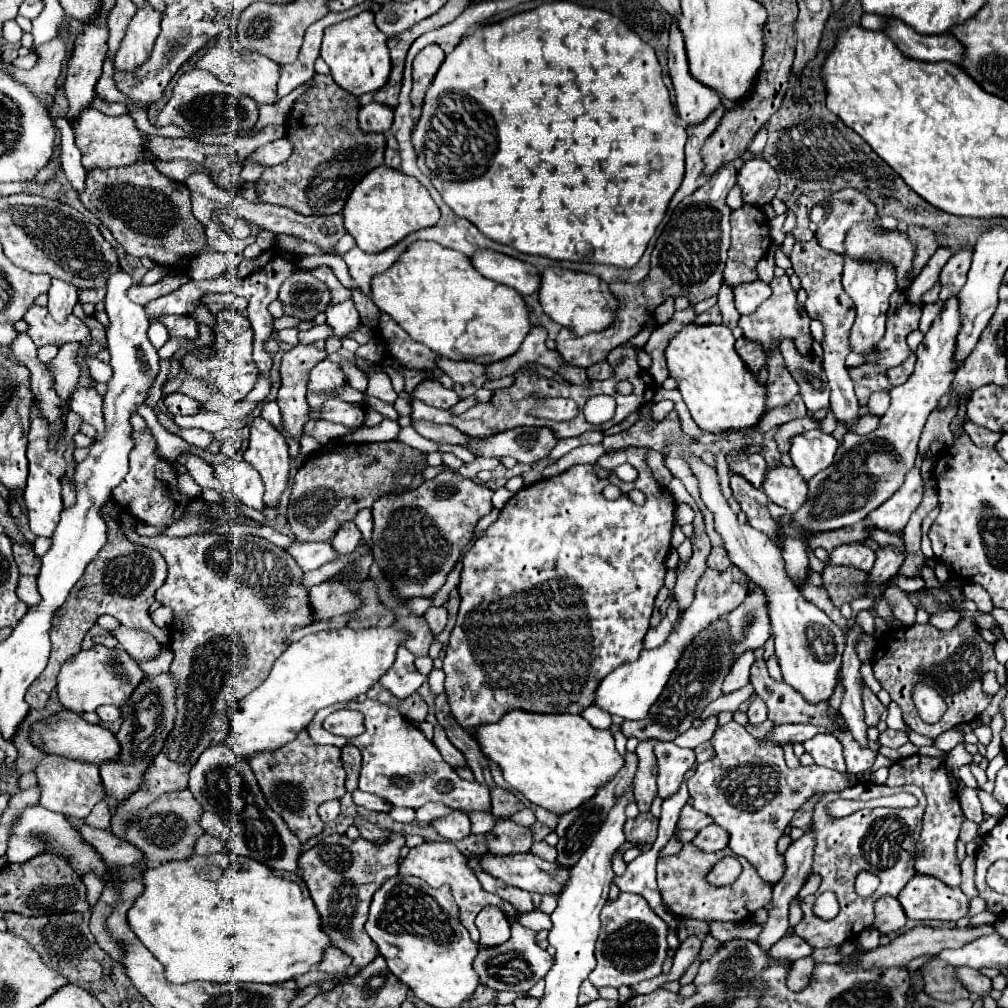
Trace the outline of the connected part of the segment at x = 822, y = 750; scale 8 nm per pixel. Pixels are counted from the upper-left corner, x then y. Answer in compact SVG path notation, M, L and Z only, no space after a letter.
M816 735L814 739L808 739L804 743L804 749L806 749L806 753L812 755L816 765L834 769L838 773L846 773L842 745L834 735Z

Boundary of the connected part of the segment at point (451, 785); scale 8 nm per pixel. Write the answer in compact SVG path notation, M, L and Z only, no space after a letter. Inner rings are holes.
M366 699L364 703L350 701L350 703L336 703L330 705L322 711L318 711L308 727L310 737L316 743L322 745L354 745L362 753L362 773L360 773L360 791L368 791L374 795L380 795L392 805L400 807L412 807L418 809L430 801L448 805L456 811L486 811L492 813L492 803L490 803L490 793L478 793L480 785L476 781L464 781L456 775L456 771L442 759L440 751L434 747L430 739L424 737L420 729L416 729L406 717L402 717L394 707L382 705L378 701ZM338 709L354 709L364 715L364 733L352 739L338 737L328 733L322 723L324 719L338 711Z

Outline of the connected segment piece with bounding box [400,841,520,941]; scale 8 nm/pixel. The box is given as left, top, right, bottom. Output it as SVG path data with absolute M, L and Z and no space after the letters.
M426 841L426 843L422 843L420 847L410 849L406 861L404 861L402 867L400 867L400 873L402 873L402 875L420 877L422 881L426 881L426 883L428 883L430 887L434 887L434 889L438 889L438 887L442 887L442 885L450 885L450 893L452 893L452 897L456 899L458 907L460 907L460 921L462 921L462 925L468 929L468 933L470 933L470 937L472 937L474 941L480 939L478 929L476 929L476 925L474 925L474 919L476 919L476 915L478 915L484 907L494 905L494 907L498 907L500 911L504 911L508 919L512 919L512 917L516 919L516 917L520 915L520 911L518 911L512 903L508 903L508 901L504 901L504 899L500 899L498 895L488 893L488 891L482 889L482 885L478 883L478 877L474 875L474 871L470 871L470 867L466 867L466 857L464 857L452 843L448 843L448 841L444 841L444 843Z

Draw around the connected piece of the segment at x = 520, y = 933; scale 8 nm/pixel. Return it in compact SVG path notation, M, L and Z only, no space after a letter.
M512 923L512 937L504 943L504 947L480 949L474 961L474 969L486 987L494 991L514 991L514 993L526 993L528 989L532 989L540 979L546 977L552 965L554 957L536 943L536 931L522 927L520 923Z

